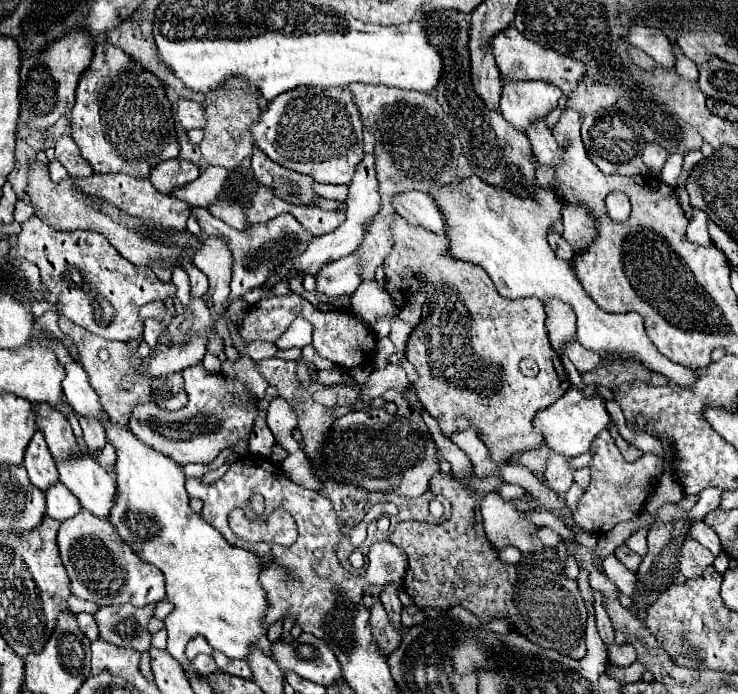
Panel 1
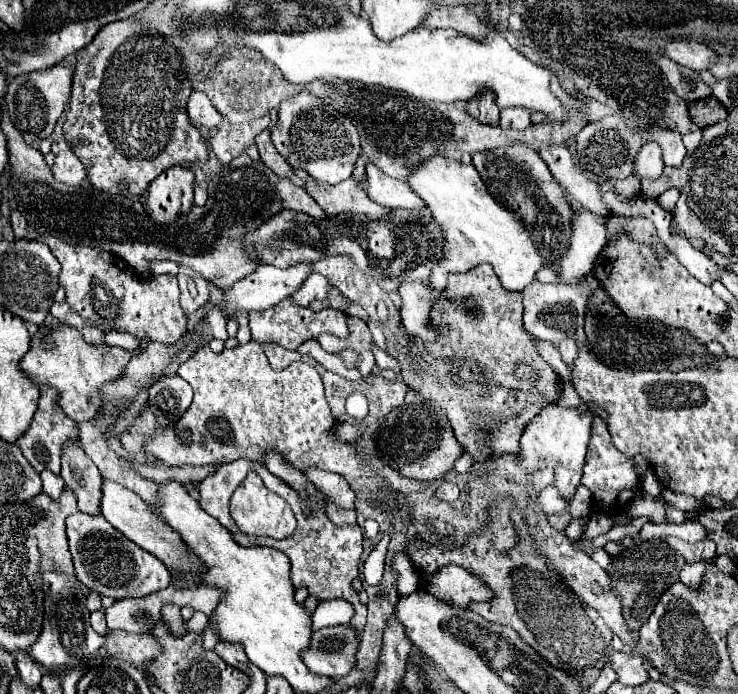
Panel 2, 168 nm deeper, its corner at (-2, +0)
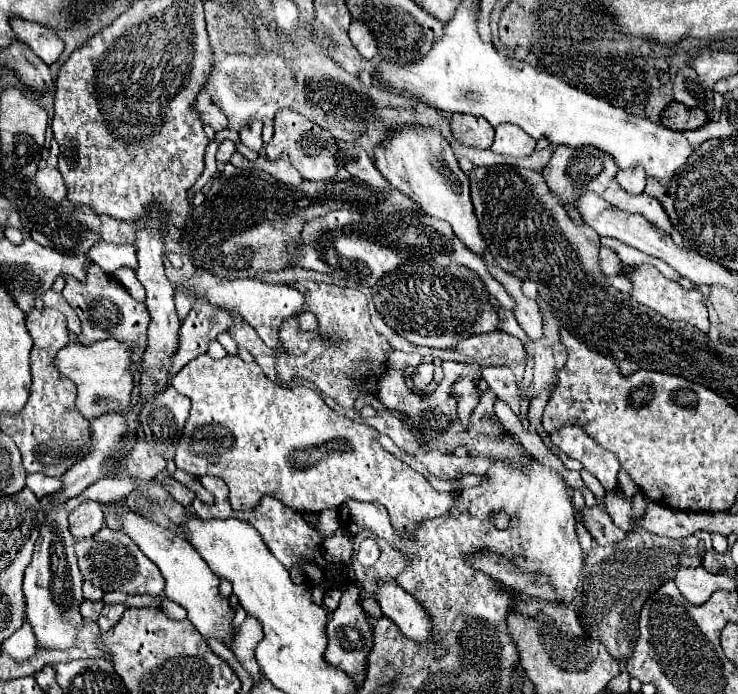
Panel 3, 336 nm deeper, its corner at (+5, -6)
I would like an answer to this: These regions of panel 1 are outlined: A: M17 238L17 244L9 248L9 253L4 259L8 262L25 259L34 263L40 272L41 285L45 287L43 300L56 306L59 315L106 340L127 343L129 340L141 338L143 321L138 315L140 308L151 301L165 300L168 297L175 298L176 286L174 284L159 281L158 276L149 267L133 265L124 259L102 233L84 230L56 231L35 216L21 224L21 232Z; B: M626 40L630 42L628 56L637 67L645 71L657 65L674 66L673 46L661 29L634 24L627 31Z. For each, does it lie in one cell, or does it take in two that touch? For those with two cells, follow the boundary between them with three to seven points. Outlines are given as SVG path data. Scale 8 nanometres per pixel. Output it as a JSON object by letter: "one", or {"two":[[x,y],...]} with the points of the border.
{"A":"one","B":{"two":[[631,46],[633,45],[643,50],[657,64]]}}

